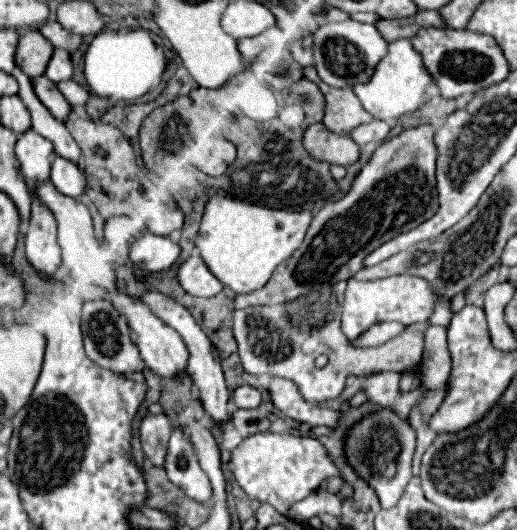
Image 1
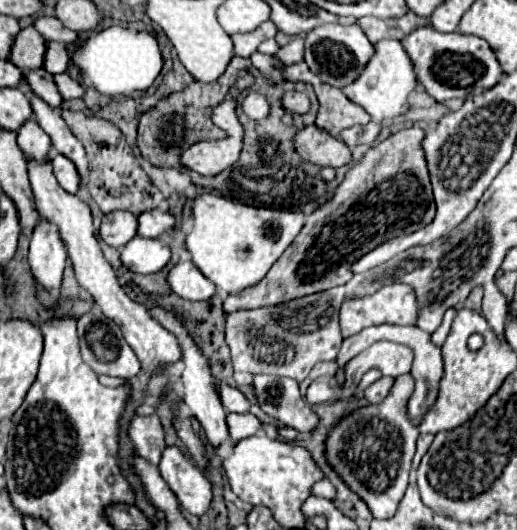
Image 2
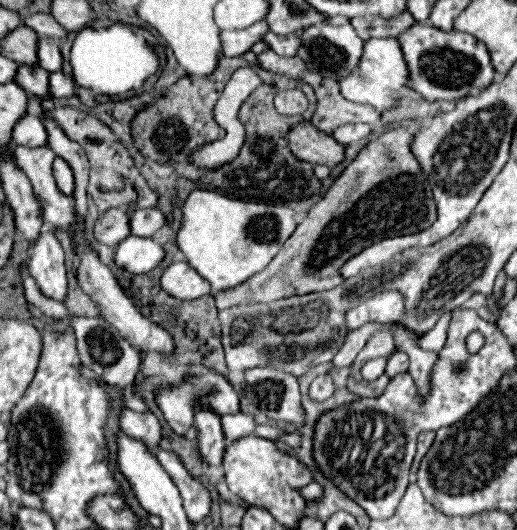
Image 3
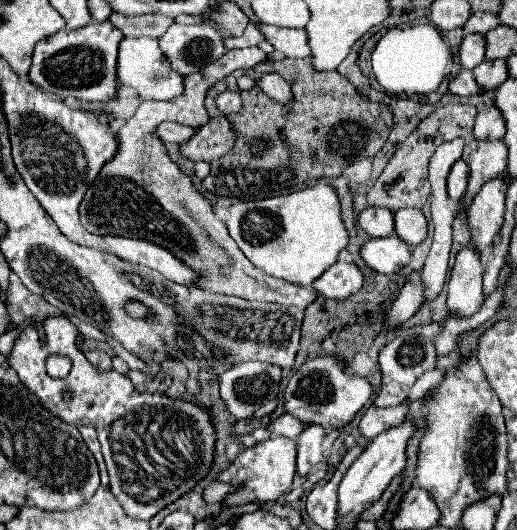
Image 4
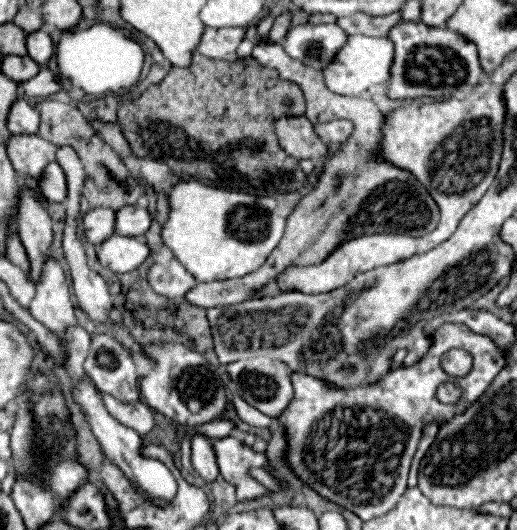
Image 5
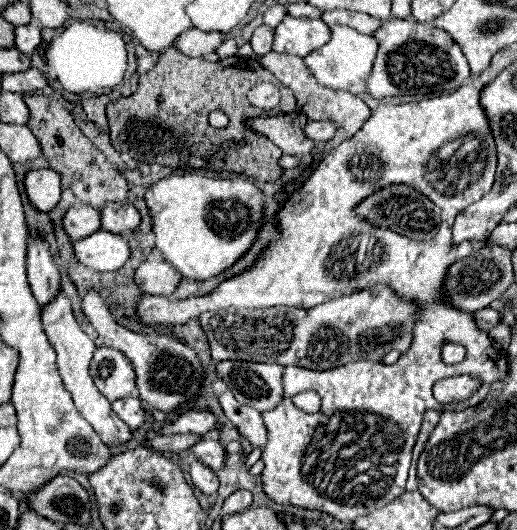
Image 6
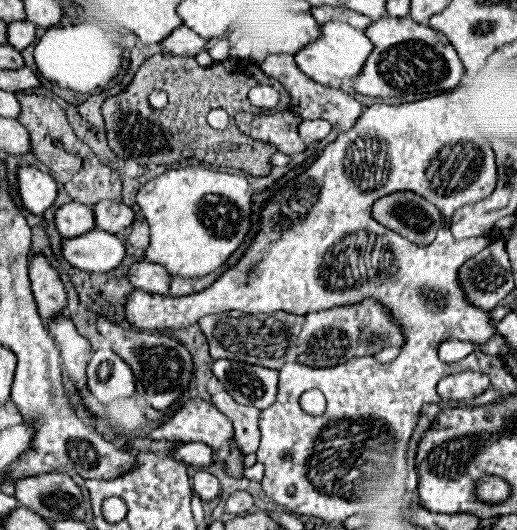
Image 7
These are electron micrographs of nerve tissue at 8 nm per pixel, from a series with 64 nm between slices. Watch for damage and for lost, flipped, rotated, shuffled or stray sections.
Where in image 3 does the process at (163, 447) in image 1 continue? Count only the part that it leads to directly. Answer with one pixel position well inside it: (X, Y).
(145, 427)

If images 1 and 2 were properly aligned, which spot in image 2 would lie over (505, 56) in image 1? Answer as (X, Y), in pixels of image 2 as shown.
(502, 60)

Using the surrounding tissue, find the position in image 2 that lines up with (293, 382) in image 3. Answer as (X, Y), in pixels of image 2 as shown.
(293, 382)

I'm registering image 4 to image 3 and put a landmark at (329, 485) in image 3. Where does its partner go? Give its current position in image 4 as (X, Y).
(187, 485)

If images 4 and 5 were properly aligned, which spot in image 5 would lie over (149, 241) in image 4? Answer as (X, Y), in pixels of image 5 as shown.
(367, 241)

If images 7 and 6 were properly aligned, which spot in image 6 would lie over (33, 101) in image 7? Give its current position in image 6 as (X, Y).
(33, 101)

